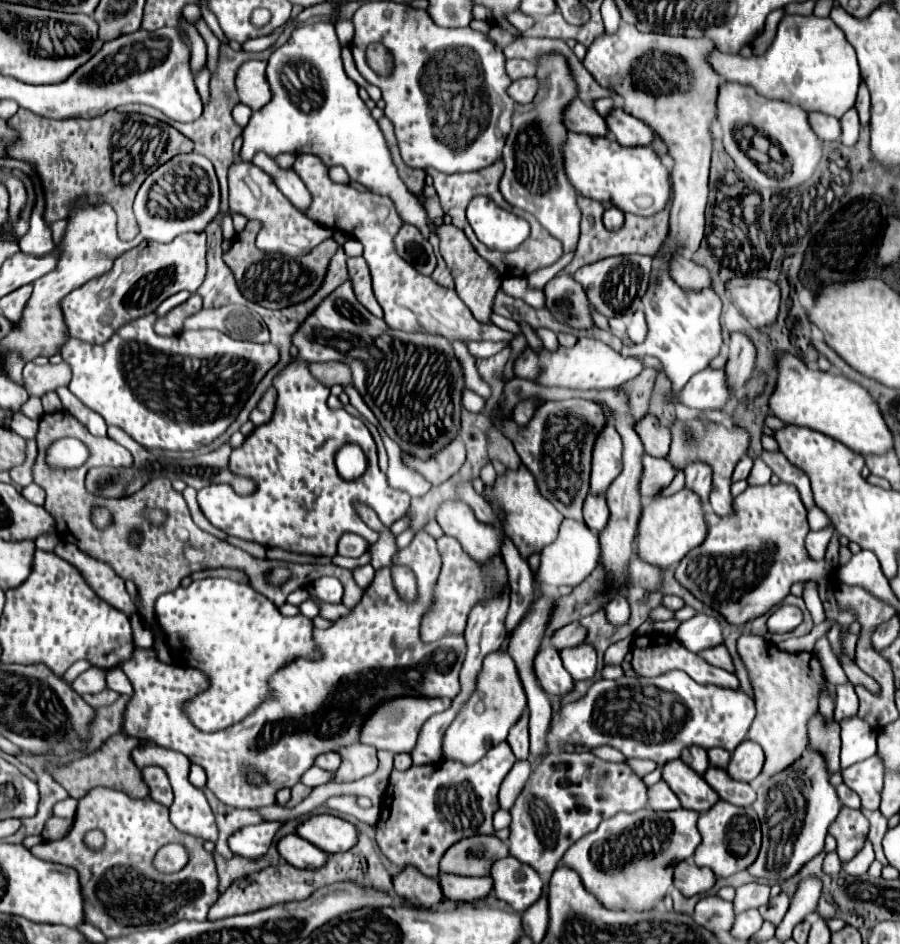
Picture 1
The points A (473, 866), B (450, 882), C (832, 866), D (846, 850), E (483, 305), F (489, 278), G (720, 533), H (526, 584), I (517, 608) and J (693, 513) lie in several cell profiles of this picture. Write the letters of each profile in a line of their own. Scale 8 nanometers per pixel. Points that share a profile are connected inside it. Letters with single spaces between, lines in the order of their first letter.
A
B
C
D
E F
G
H I
J

